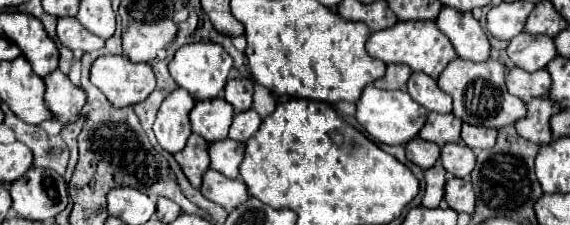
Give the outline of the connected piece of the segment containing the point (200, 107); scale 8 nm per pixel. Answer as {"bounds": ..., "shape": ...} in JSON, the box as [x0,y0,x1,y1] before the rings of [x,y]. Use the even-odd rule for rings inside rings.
{"bounds":[191,96,233,142],"shape":[[[221,96],[211,100],[199,100],[191,110],[191,130],[203,136],[207,142],[217,142],[227,138],[233,116],[233,106]]]}

